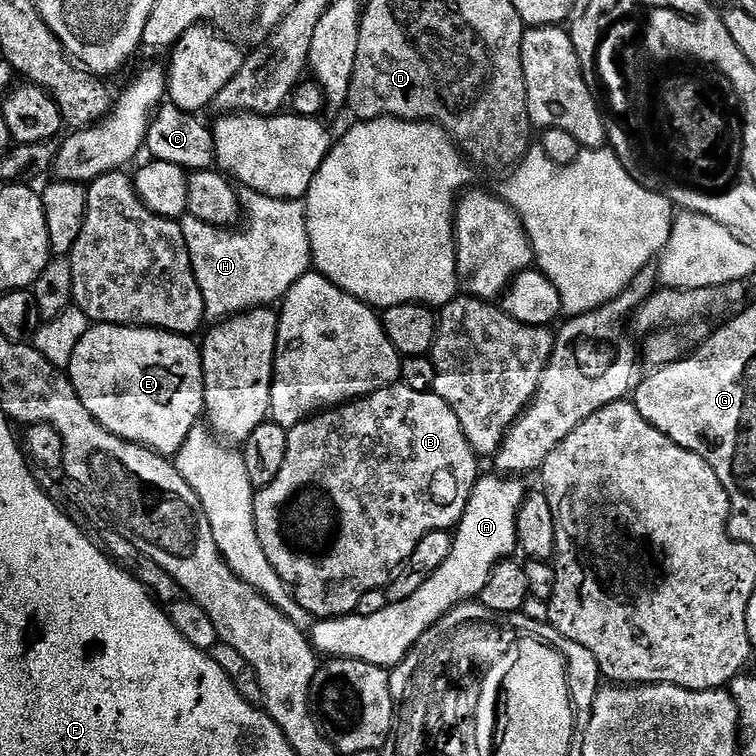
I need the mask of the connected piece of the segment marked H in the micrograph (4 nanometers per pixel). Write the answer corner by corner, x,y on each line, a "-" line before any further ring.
244,190
240,192
240,202
246,232
215,228
189,215
180,220
186,246
190,246
190,262
202,290
204,314
212,322
227,320
251,308
279,305
294,282
312,268
310,234
301,201
279,200

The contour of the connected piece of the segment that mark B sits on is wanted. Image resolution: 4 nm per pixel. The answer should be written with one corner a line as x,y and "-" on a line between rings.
397,382
368,396
361,396
359,400
349,400
346,404
317,412
298,426
288,429
286,462
282,462
278,478
274,478
270,486
256,492
256,529
266,550
266,558
270,558
270,566
278,570
282,582
286,582
286,586
292,591
293,598
313,618
335,618
355,613
355,607
361,597
371,591
387,589
410,558
410,554
414,554
414,546
418,546
418,542
422,542
426,534
455,529
470,502
470,494
476,481
482,475
479,463
481,464
481,461
475,450
470,446
470,442
466,442
466,434
462,434
462,422
458,422
458,414
454,414
454,410
450,410
450,406
446,406
446,402
442,402
442,398
438,398
438,394
433,391
410,390
410,386

